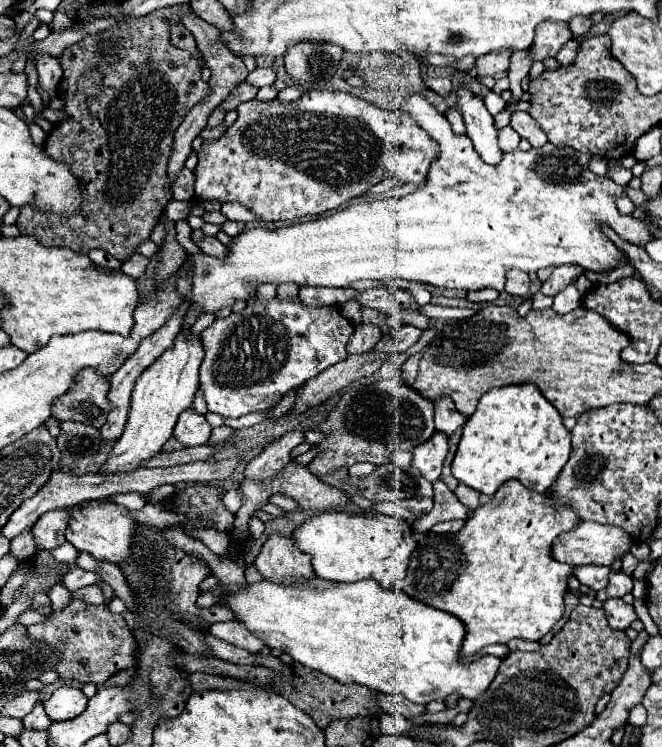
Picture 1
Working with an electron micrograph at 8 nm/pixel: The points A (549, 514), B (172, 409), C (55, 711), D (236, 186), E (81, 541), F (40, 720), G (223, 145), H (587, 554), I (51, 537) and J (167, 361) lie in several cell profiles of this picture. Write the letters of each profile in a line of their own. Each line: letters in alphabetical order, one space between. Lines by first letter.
A
B J
C
D G
E
F
H
I

